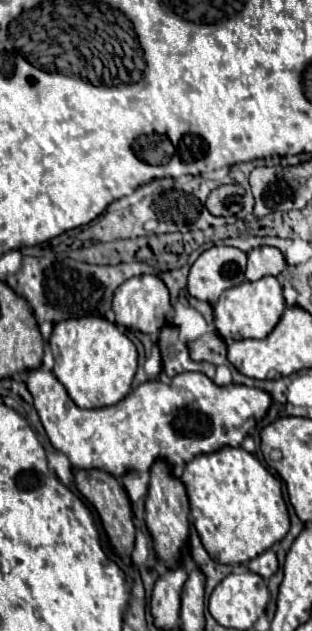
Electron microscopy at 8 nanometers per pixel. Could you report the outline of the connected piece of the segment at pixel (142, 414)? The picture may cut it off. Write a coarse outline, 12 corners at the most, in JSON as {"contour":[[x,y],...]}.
{"contour":[[51,371],[27,389],[75,469],[115,477],[241,447],[267,391],[203,373],[81,409]]}

